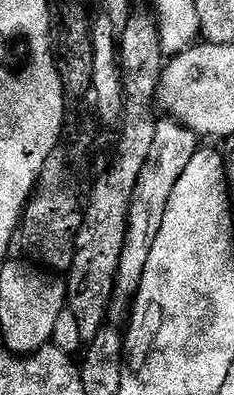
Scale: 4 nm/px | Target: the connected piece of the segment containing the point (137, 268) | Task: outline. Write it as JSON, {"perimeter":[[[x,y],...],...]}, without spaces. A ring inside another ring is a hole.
{"perimeter":[[[174,120],[155,122],[153,148],[149,148],[149,156],[145,159],[145,168],[141,168],[141,176],[137,176],[137,188],[133,188],[133,200],[129,204],[125,244],[119,261],[119,271],[115,277],[114,309],[128,309],[129,303],[139,291],[141,276],[145,268],[145,260],[149,260],[149,248],[153,248],[153,240],[161,228],[161,220],[165,218],[165,208],[169,204],[169,196],[173,188],[177,188],[177,180],[181,180],[181,172],[193,160],[197,149],[197,137],[192,131]]]}

